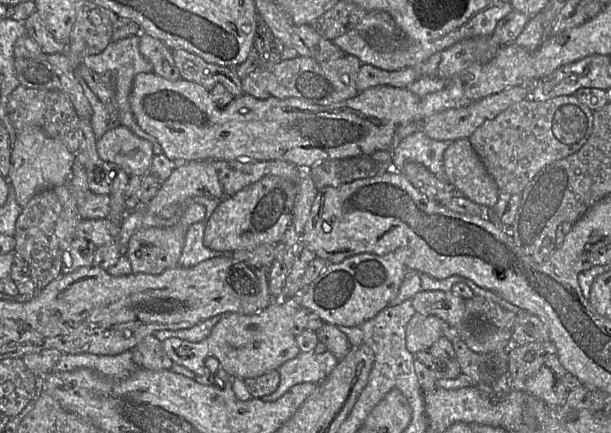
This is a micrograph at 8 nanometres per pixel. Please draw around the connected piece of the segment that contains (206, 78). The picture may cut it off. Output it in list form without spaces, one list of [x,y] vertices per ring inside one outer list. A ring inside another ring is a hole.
[[[173,49],[171,53],[182,79],[195,82],[208,91],[220,84],[234,97],[243,94],[241,79],[233,67],[208,63],[198,55],[183,49]]]

